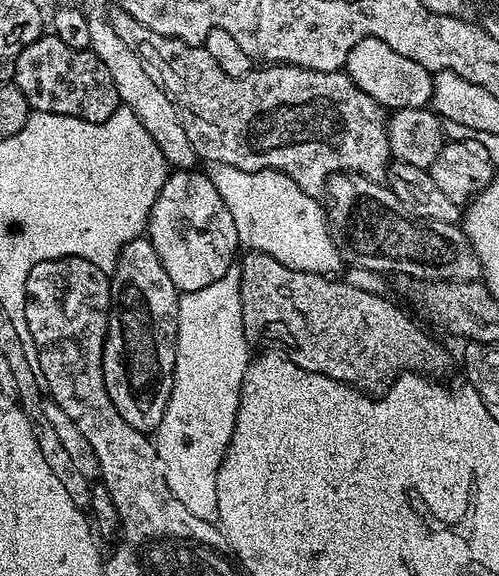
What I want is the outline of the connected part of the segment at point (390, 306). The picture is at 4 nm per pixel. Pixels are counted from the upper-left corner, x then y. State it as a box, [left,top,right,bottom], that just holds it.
[239,252,449,391]

